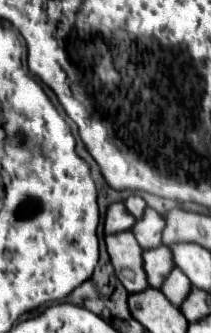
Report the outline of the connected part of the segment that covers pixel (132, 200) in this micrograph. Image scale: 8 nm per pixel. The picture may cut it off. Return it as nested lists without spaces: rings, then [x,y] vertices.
[[[127,196],[123,200],[125,208],[129,210],[129,214],[135,216],[135,220],[139,220],[143,216],[143,210],[145,210],[145,200],[141,196]]]

